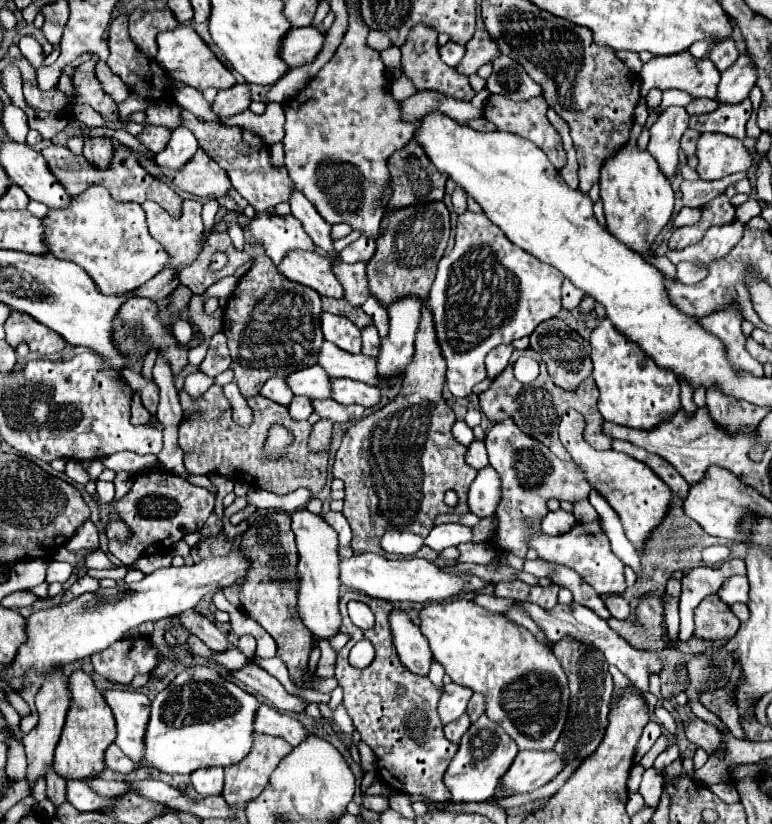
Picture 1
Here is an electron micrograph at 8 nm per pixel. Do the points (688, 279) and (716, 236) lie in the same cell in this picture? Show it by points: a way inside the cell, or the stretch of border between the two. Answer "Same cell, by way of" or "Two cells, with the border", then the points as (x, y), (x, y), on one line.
Two cells, with the border (676, 266), (681, 261), (691, 263), (701, 262), (704, 266), (708, 266)

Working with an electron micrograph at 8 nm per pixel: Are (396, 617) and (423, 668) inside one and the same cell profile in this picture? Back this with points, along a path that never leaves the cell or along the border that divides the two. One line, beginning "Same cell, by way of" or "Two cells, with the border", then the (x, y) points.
Same cell, by way of (407, 647)

